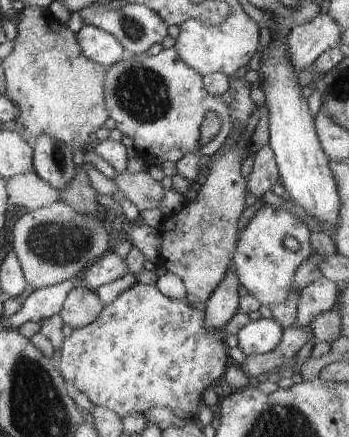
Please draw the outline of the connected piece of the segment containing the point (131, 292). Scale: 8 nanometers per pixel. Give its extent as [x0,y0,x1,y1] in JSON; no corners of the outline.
[58,282,231,419]

